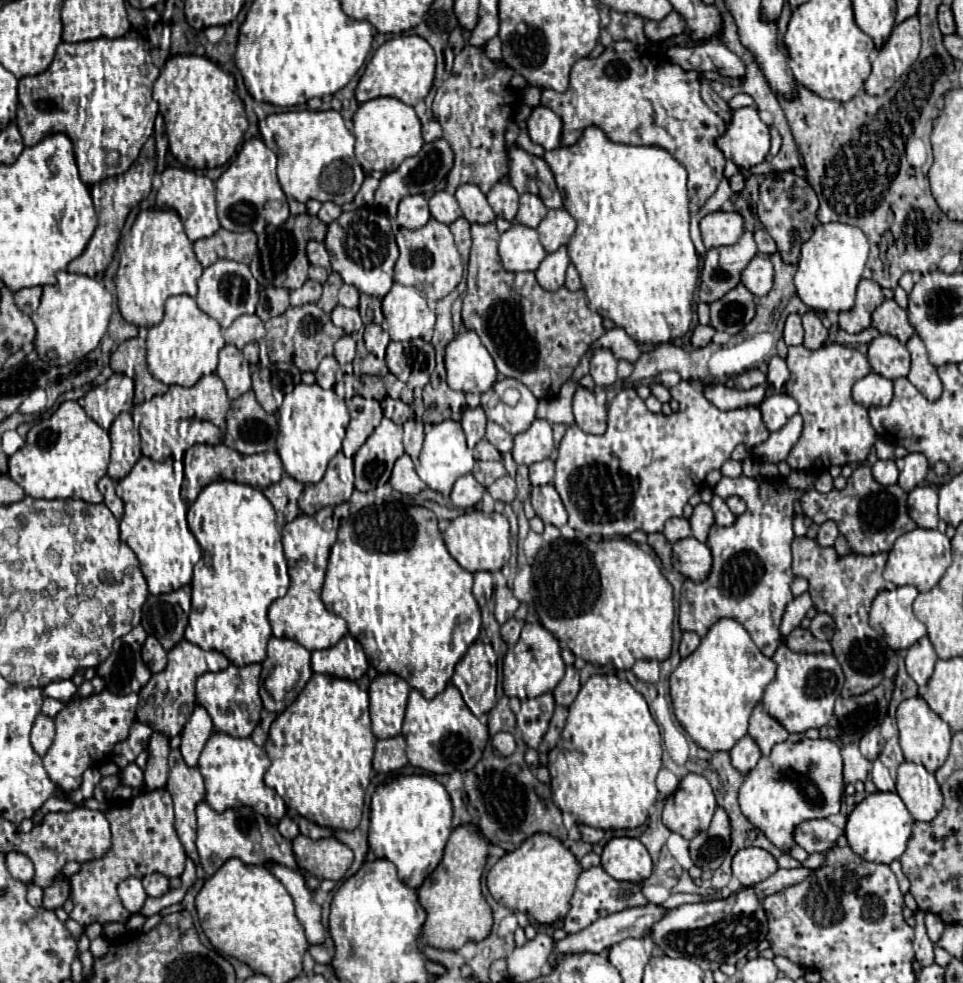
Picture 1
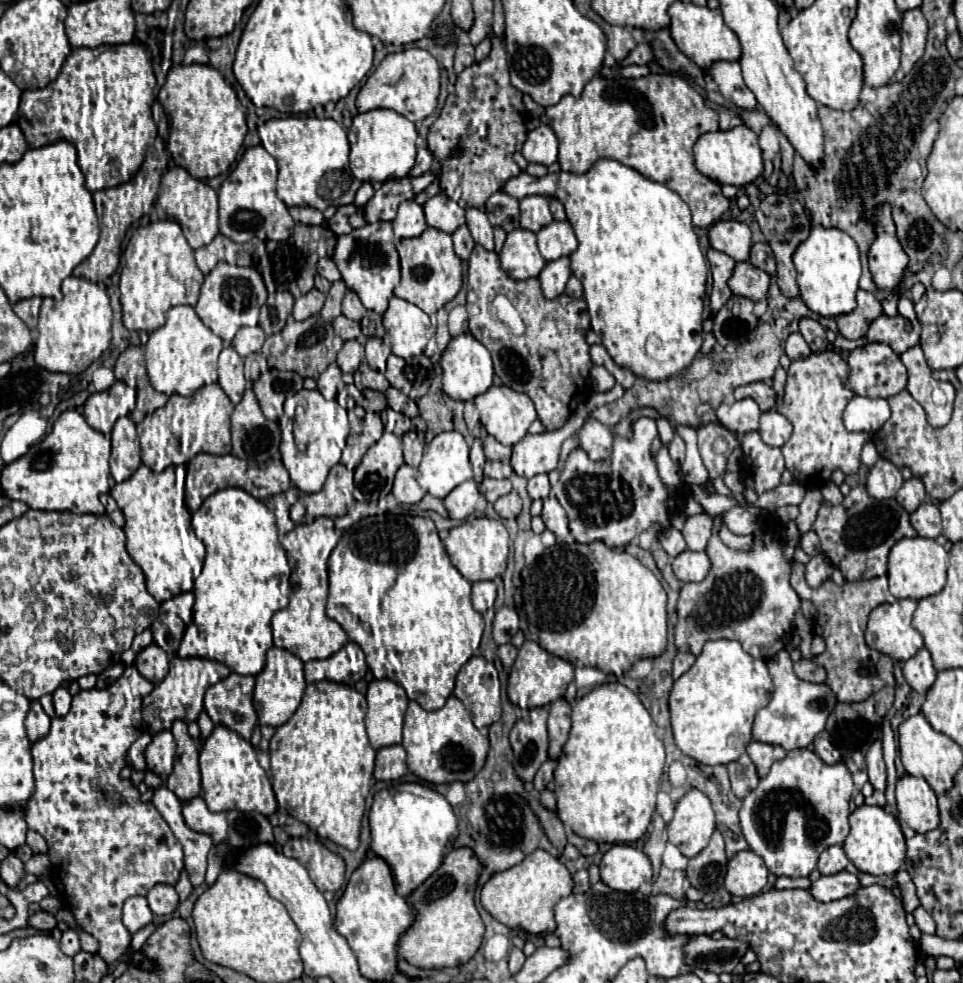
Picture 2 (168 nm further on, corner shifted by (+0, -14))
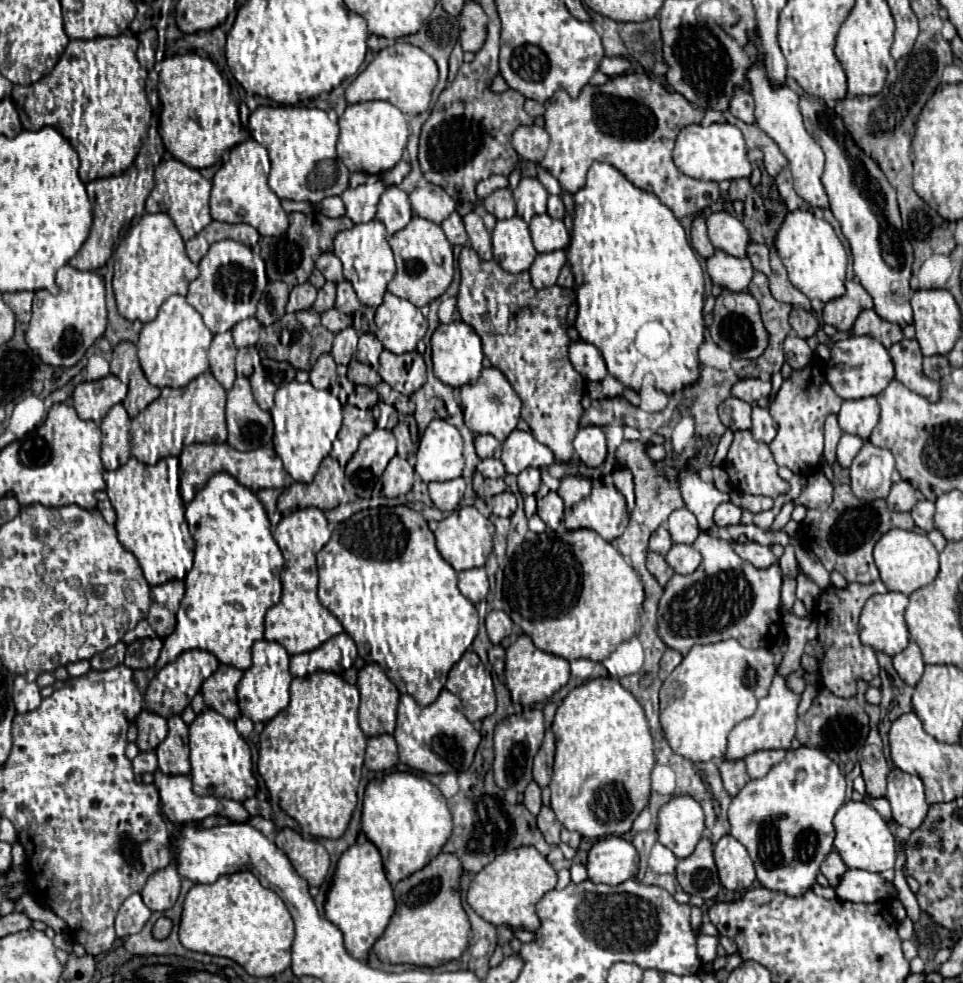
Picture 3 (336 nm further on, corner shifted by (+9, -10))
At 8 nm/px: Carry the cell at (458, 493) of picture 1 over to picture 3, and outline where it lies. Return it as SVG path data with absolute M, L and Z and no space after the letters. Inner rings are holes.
M454 478L448 482L430 482L428 490L430 490L430 498L434 502L434 506L438 510L446 510L452 512L458 508L462 494L464 494L464 478Z

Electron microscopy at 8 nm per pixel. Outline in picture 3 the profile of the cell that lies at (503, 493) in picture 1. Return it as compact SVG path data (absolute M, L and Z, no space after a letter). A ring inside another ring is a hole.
M510 490L502 492L500 496L494 496L488 500L490 508L492 508L492 514L500 516L500 518L510 518L514 512L516 512L516 498Z

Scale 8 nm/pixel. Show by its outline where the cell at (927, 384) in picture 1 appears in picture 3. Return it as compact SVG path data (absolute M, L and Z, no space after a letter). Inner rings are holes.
M904 338L902 342L894 344L888 352L894 362L898 382L902 382L908 390L920 394L930 402L940 400L940 384L928 380L922 374L922 352L916 340Z

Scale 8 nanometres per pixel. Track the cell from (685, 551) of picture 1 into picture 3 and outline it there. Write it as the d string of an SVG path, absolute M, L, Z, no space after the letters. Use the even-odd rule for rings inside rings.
M674 544L670 548L670 552L666 554L666 560L678 574L692 574L698 568L702 558L700 558L700 554L692 546L688 546L688 544Z

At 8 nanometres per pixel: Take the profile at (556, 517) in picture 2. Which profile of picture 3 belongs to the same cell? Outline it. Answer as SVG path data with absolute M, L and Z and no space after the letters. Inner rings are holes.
M548 492L542 500L538 500L538 516L552 528L558 530L564 518L564 502L558 492Z

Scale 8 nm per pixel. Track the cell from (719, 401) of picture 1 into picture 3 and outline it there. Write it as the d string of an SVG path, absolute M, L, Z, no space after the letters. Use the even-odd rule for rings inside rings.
M728 398L728 400L724 400L724 404L720 404L718 412L720 412L722 424L726 428L730 428L732 432L750 430L750 426L752 426L752 422L750 422L750 404L744 404L744 400Z

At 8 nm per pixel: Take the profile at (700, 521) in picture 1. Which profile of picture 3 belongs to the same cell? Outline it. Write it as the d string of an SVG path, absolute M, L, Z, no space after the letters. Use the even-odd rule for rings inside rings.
M680 508L670 514L668 532L672 540L678 544L692 544L700 534L700 528L698 528L696 516L688 508Z

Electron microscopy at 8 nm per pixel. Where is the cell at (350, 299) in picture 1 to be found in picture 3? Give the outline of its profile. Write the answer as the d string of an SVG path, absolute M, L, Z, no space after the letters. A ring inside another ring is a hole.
M348 280L338 282L338 298L336 298L336 310L352 316L360 308L360 302L356 298L356 292Z

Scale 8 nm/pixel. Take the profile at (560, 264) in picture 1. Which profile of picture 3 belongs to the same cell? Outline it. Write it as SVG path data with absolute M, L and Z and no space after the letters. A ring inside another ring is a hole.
M566 250L538 254L536 260L530 266L532 284L536 288L554 286L556 284L556 278L558 278L558 274L560 274L560 270L562 270L564 264L566 264Z

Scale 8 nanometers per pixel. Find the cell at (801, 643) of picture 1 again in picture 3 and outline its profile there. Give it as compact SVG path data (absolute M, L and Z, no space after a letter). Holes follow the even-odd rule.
M798 670L798 672L792 672L792 674L788 674L786 676L786 686L792 690L792 692L796 692L796 694L802 694L804 692L804 678L802 678L802 672Z

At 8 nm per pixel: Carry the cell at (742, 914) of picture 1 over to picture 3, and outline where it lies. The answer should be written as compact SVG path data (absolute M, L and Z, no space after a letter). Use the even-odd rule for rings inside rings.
M848 870L844 874L844 880L836 886L836 894L840 900L848 902L880 902L896 896L894 882L890 878L884 878L878 872L866 872L866 870Z

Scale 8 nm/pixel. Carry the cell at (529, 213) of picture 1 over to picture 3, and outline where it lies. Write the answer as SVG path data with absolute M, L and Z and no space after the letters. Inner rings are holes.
M522 178L520 184L518 184L518 188L514 190L514 200L516 200L518 214L520 214L526 222L530 222L532 216L546 212L548 192L546 192L546 188L538 182L538 178Z

